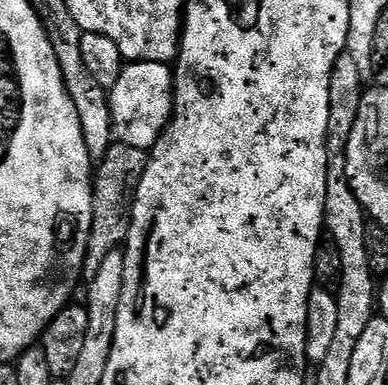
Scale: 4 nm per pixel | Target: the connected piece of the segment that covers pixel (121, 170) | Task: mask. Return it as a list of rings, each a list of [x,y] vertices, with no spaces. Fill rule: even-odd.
[[[119,144],[110,145],[108,154],[104,154],[96,164],[94,174],[94,201],[92,202],[92,230],[88,238],[88,250],[82,263],[82,275],[89,278],[100,270],[104,257],[112,250],[122,248],[130,229],[130,211],[134,205],[134,195],[140,186],[140,178],[146,169],[147,149]]]

